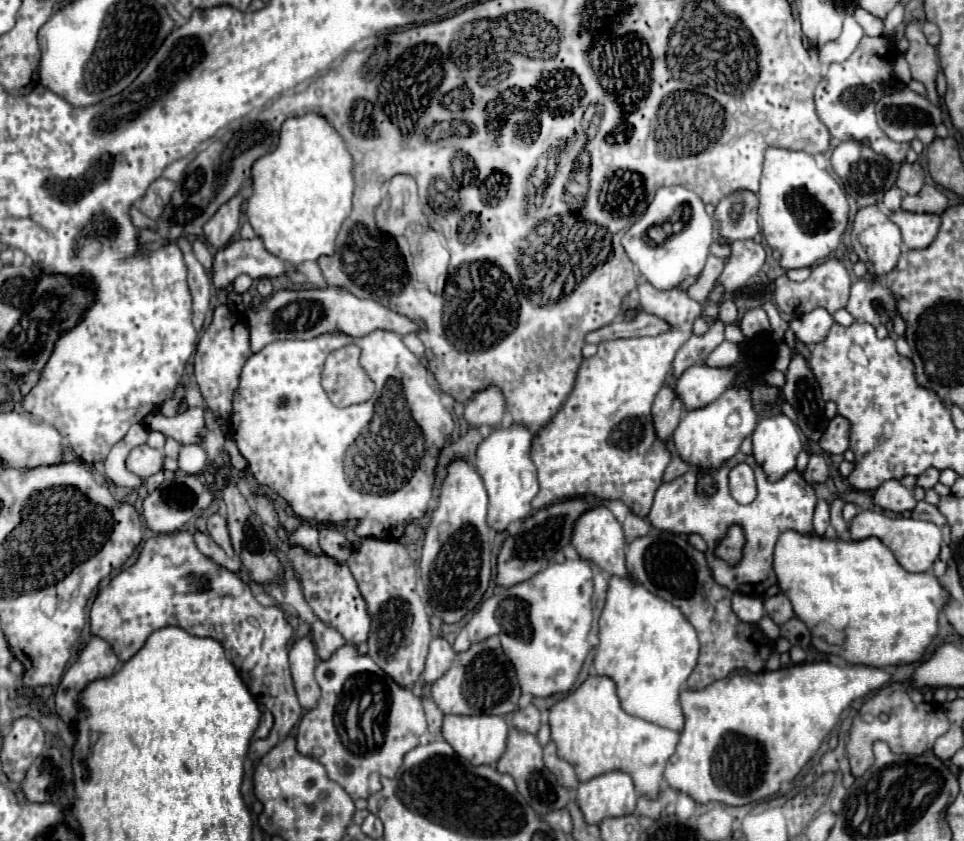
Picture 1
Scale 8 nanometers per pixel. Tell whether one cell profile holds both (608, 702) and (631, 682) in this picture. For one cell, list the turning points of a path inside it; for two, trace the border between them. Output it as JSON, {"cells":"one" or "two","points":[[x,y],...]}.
{"cells":"two","points":[[598,676],[609,677],[614,681],[617,696],[624,711],[627,711],[634,717],[640,717],[640,719],[645,719],[650,723],[664,727]]}

